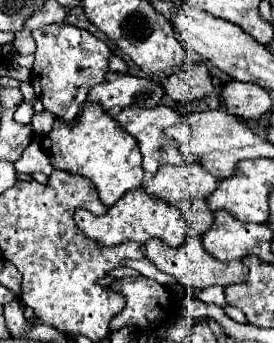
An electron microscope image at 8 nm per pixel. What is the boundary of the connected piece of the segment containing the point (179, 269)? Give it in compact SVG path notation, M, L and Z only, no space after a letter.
M188 234L186 240L180 244L180 248L170 248L164 240L150 238L144 244L146 258L152 260L162 272L174 276L182 286L192 288L192 290L202 290L206 286L218 284L218 286L228 286L228 284L240 284L248 276L248 268L242 264L242 260L232 260L232 262L222 262L208 254L202 248L202 236L200 234Z

